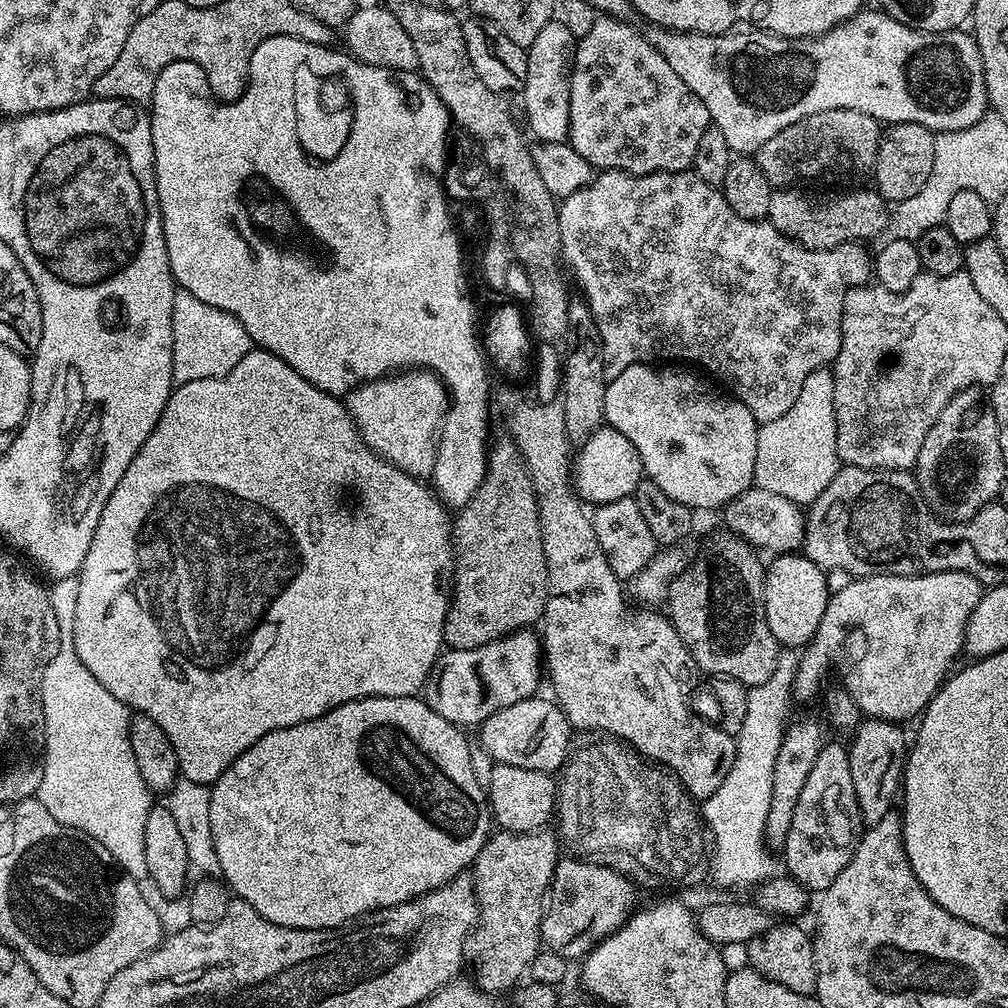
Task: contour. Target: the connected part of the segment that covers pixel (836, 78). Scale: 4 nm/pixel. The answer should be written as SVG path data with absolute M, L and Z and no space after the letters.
M861 10L848 20L845 24L840 24L837 28L832 28L829 32L824 32L821 36L809 35L807 38L801 39L799 43L803 48L808 48L814 56L814 70L816 70L816 80L814 86L810 88L810 94L798 102L796 106L788 108L788 110L806 110L806 114L818 114L822 110L838 110L839 108L853 108L862 114L870 114L876 120L884 121L884 114L882 114L882 106L888 106L886 102L908 102L904 104L902 116L898 118L908 118L908 124L921 124L927 128L931 128L933 133L944 131L960 131L964 127L978 122L986 115L986 109L980 105L978 100L968 100L962 108L958 108L952 114L932 114L928 110L918 110L912 100L908 98L908 94L904 92L904 84L902 84L902 76L896 76L902 66L912 64L916 58L928 56L928 44L934 40L934 32L919 32L917 28L906 26L902 22L898 22L893 16L888 15L883 10L875 10L876 12L867 12Z

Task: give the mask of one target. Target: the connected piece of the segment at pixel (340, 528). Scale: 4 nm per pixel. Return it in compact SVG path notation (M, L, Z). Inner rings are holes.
M253 350L234 366L225 376L214 378L202 378L191 380L185 384L173 387L172 396L166 402L162 414L156 423L146 442L138 450L134 462L122 474L118 486L110 494L102 514L98 518L98 526L94 530L94 538L90 542L90 550L86 550L86 558L82 562L78 573L78 606L74 610L74 646L78 658L98 678L114 698L118 698L123 704L128 705L133 713L143 714L154 718L162 730L166 730L166 738L174 746L180 763L180 776L190 782L207 786L215 784L217 778L234 763L258 738L270 734L279 728L294 726L303 720L313 720L322 714L326 714L331 708L345 704L351 700L360 700L363 696L410 696L419 693L419 688L428 680L428 675L433 675L438 661L441 659L440 648L445 647L444 629L448 622L450 611L450 596L447 591L439 588L440 575L448 564L448 559L454 556L454 532L450 527L450 516L444 513L445 505L438 499L437 493L427 483L421 482L409 472L404 472L395 464L381 458L369 448L366 441L360 437L360 431L356 428L356 421L348 413L345 401L337 398L331 392L324 392L321 388L315 388L302 374L298 374L291 368L281 356L275 356L273 352Z

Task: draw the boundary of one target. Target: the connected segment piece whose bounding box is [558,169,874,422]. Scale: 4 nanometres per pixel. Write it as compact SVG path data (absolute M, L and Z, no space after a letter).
M603 169L602 171L599 171L594 176L591 183L583 187L582 190L578 190L574 194L563 197L558 204L560 209L560 246L562 249L563 259L566 261L567 267L570 269L573 277L584 276L584 285L579 289L581 290L585 300L588 301L588 307L592 309L592 316L595 319L595 324L599 328L601 337L611 338L615 332L618 332L618 330L626 330L626 328L628 328L628 324L640 324L640 328L642 328L642 324L652 324L652 328L684 328L684 324L686 324L686 322L690 322L690 324L692 324L690 328L696 328L696 318L700 318L700 336L702 338L700 340L688 340L688 352L692 352L692 362L695 362L697 365L701 364L701 366L704 368L709 368L710 371L716 372L718 379L725 380L725 382L732 387L733 394L731 393L731 395L735 397L739 403L742 403L748 407L749 411L752 412L753 419L755 419L757 422L767 422L769 420L773 420L774 418L778 418L782 414L786 414L786 410L790 410L790 406L794 406L794 402L796 401L797 389L795 387L784 388L784 376L797 376L797 378L803 378L817 370L823 369L825 366L831 365L833 361L835 361L837 354L836 347L840 342L840 327L842 326L842 318L844 317L844 295L847 294L849 288L853 286L864 286L869 283L870 277L874 272L874 264L870 259L870 252L868 256L867 250L864 249L867 247L861 246L856 242L840 244L835 248L805 248L799 243L799 241L794 240L789 236L785 236L783 233L777 230L773 224L768 222L767 219L747 220L746 218L739 217L738 214L736 214L734 210L732 210L727 204L727 200L721 192L721 189L719 187L712 187L708 185L706 181L703 181L702 178L696 176L694 171L676 171L677 170L661 170L659 172L631 173L624 172L620 169Z

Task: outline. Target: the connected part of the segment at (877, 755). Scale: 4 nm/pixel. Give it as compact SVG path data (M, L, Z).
M871 718L861 719L851 737L850 743L850 774L854 778L854 790L856 791L856 801L858 802L858 810L860 811L861 821L865 825L871 826L882 822L884 815L890 811L888 804L888 788L884 783L888 780L888 775L892 772L892 767L896 764L896 759L903 757L906 752L906 744L904 748L904 732L903 727L899 723L892 723L888 720L878 720Z

